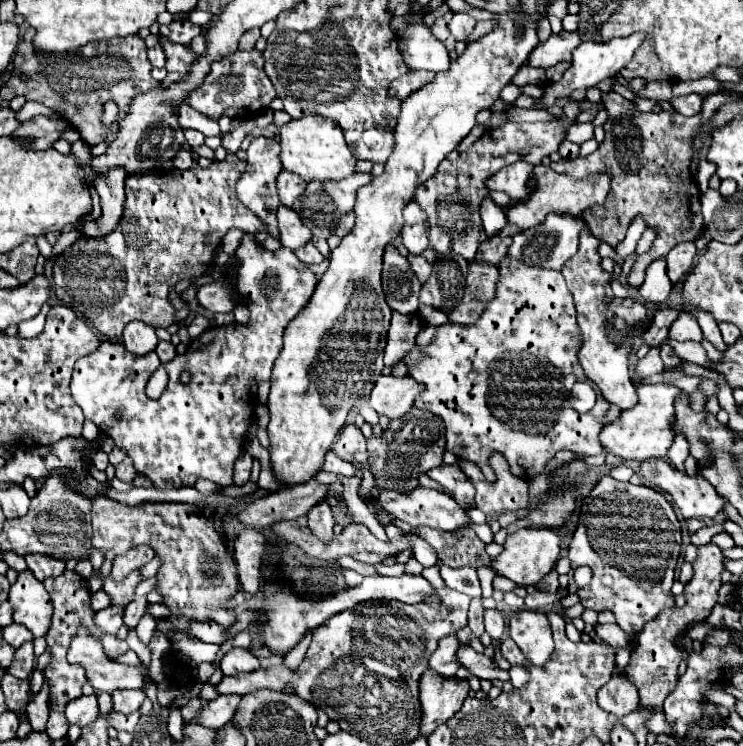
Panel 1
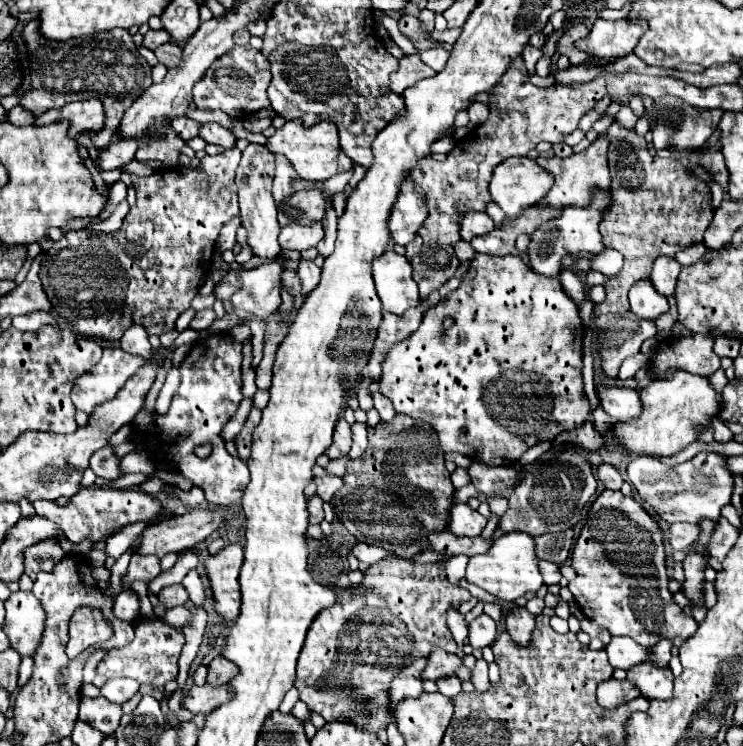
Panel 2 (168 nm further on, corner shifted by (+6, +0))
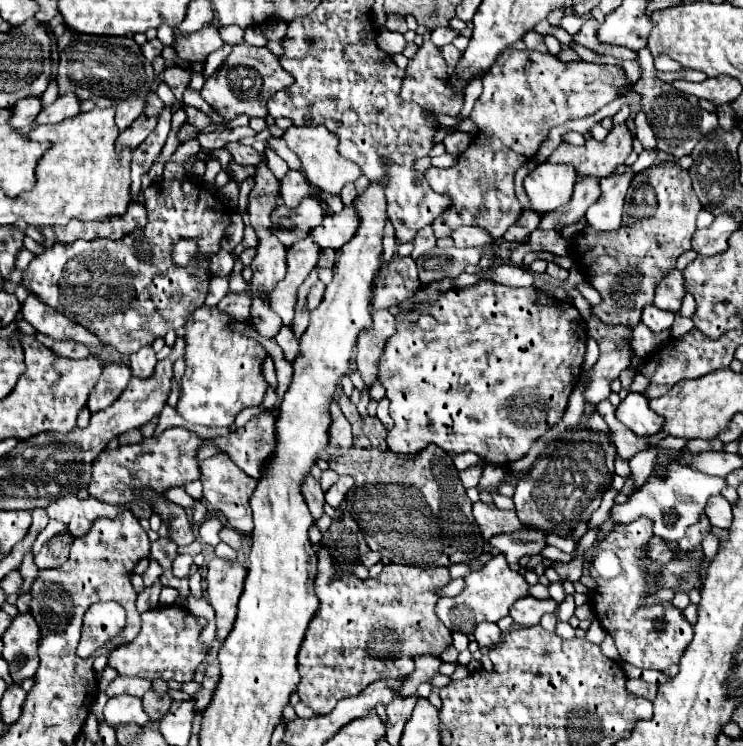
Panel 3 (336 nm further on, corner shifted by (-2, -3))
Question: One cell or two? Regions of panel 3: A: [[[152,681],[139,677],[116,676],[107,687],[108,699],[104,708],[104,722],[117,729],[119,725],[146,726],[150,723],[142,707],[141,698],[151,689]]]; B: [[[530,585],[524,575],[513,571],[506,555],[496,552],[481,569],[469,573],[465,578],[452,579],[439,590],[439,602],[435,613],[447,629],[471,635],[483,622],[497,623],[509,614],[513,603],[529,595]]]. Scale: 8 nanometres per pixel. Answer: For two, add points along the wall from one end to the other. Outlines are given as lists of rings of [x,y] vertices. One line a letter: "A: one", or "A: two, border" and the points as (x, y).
A: two, border (110, 698), (119, 694), (129, 694), (140, 698)
B: two, border (464, 578), (464, 586), (458, 594), (440, 597)

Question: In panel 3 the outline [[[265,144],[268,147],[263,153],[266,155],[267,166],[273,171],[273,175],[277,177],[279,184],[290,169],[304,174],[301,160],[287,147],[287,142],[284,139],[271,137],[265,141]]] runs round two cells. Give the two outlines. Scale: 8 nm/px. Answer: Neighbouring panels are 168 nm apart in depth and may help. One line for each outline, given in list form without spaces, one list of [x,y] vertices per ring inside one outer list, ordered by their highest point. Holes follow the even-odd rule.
[[[271,137],[265,141],[265,144],[274,150],[281,159],[284,159],[290,169],[294,169],[304,174],[301,160],[297,157],[297,155],[295,155],[295,153],[293,153],[293,151],[291,151],[291,149],[289,149],[289,147],[287,147],[287,142],[285,142],[284,139]]]
[[[269,147],[265,148],[263,153],[266,155],[267,166],[273,171],[273,175],[277,177],[277,181],[279,181],[280,184],[282,178],[287,174],[287,171],[290,171],[289,165]]]

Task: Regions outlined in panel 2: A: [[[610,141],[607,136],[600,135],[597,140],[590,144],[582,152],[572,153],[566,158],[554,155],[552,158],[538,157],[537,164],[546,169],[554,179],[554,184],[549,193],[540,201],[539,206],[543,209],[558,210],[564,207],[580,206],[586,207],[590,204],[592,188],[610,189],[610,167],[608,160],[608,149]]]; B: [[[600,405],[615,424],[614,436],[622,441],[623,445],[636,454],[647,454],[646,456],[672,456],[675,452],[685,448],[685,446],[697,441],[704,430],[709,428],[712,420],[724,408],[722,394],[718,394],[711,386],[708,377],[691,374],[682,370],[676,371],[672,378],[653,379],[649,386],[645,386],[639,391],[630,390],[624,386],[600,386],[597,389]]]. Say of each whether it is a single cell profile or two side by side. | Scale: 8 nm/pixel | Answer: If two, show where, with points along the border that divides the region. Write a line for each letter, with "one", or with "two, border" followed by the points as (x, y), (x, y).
A: one
B: two, border (638, 391), (637, 393), (642, 403), (642, 409), (638, 416), (625, 422), (617, 423)

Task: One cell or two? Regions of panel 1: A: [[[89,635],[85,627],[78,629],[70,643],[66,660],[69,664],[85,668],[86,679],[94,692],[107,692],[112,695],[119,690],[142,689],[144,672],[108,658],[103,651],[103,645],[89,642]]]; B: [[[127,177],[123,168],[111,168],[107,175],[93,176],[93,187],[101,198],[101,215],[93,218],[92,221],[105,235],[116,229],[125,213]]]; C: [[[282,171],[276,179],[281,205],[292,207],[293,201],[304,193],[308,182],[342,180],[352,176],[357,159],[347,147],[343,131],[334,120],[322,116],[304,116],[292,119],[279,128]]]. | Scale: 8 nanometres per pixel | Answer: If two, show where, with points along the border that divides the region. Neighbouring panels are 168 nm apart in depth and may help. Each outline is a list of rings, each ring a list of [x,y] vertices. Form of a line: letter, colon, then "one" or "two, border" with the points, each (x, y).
A: one
B: one
C: two, border (282, 170), (293, 171), (307, 182)

